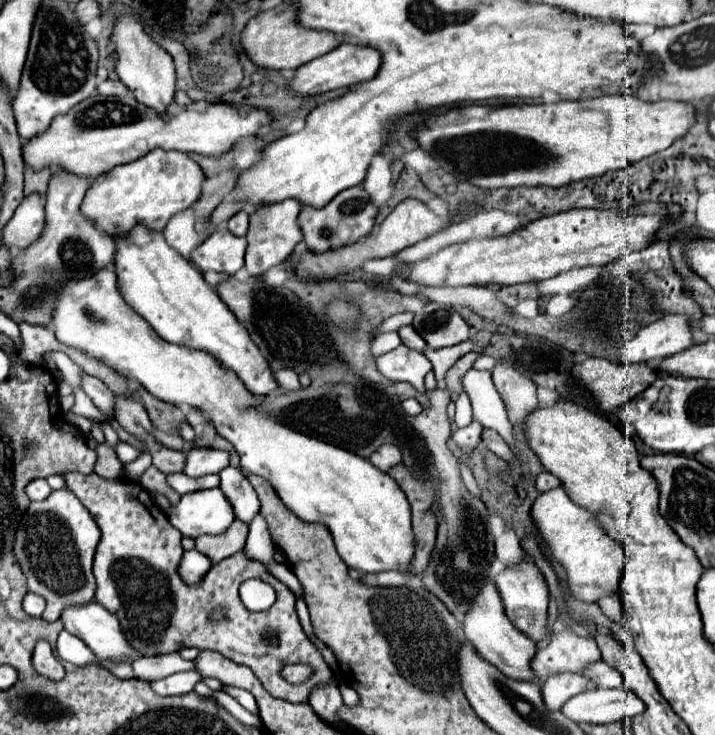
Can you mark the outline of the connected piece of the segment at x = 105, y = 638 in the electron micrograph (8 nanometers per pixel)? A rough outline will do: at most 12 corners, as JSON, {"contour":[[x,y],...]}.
{"contour":[[96,602],[66,606],[64,630],[98,660],[128,656],[116,616]]}

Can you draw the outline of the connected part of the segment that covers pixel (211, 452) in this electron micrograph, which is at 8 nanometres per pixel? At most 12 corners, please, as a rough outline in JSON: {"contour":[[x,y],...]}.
{"contour":[[192,448],[184,474],[218,474],[230,454],[218,448]]}

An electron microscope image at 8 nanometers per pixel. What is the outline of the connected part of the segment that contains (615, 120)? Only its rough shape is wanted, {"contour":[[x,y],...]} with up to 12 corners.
{"contour":[[678,100],[464,106],[414,136],[484,190],[564,186],[666,150]]}

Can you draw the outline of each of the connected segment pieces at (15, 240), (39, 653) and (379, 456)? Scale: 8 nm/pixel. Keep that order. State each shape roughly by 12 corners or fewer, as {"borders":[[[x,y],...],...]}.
{"borders":[[[38,194],[22,202],[2,230],[10,250],[26,248],[44,228]],[[37,642],[32,664],[38,674],[59,681],[66,671],[50,644]],[[382,444],[370,462],[388,470],[400,462],[400,450],[394,444]]]}

